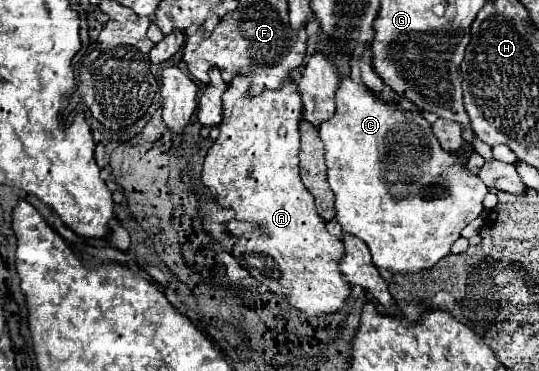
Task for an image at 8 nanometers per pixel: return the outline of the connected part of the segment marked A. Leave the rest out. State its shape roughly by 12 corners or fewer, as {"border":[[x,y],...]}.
{"border":[[236,74],[200,180],[234,258],[308,316],[350,284],[298,174],[298,82]]}

